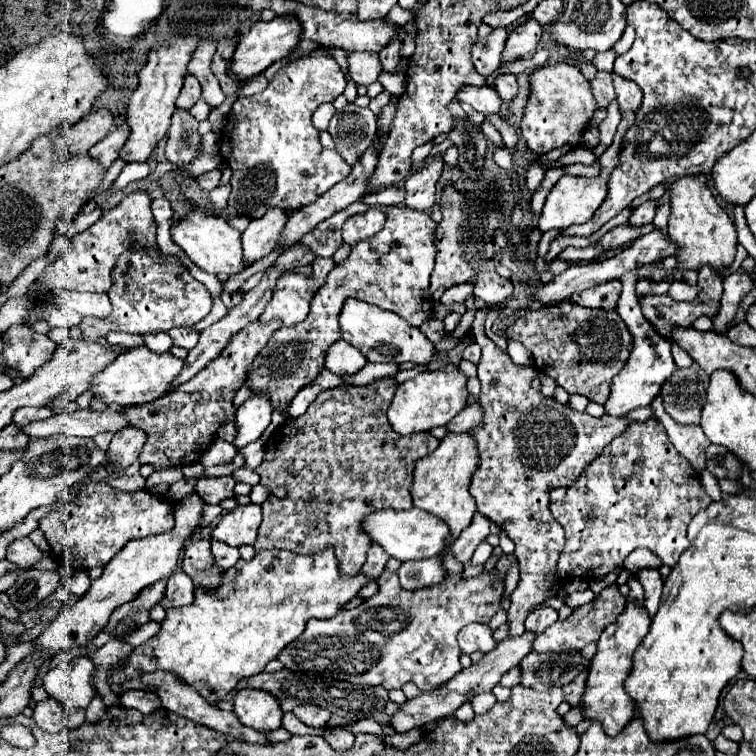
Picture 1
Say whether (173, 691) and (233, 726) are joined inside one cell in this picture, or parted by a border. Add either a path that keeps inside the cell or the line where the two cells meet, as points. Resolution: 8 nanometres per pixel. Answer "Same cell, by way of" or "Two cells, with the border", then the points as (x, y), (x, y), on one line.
Same cell, by way of (203, 711)

